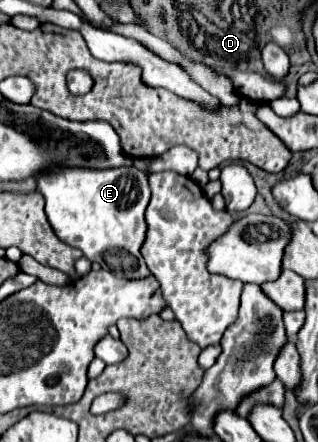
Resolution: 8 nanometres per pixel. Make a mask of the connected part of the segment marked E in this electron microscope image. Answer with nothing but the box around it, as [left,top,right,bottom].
[38,167,150,279]

